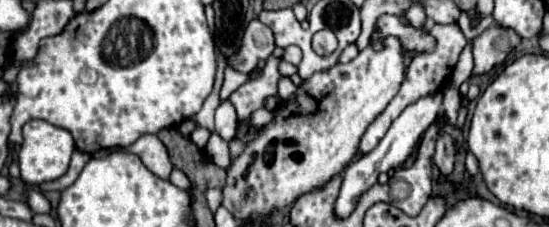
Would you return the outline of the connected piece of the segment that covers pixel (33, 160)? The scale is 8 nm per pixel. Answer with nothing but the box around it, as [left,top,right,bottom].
[18,119,74,185]

